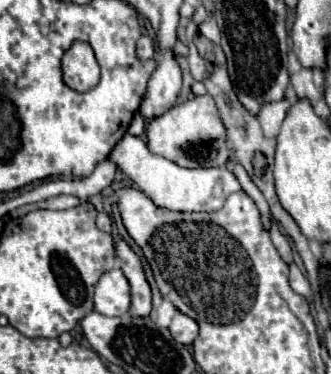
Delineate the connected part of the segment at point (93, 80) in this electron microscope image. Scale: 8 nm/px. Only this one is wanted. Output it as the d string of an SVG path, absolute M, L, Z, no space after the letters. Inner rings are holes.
M74 42L62 58L62 78L68 88L88 92L100 82L100 66L88 42Z

